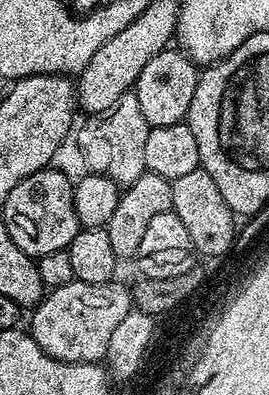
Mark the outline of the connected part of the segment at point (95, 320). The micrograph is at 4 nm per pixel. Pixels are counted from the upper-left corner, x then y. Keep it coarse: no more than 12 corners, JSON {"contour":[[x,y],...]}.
{"contour":[[117,283],[52,289],[29,335],[53,360],[104,361],[134,309]]}

